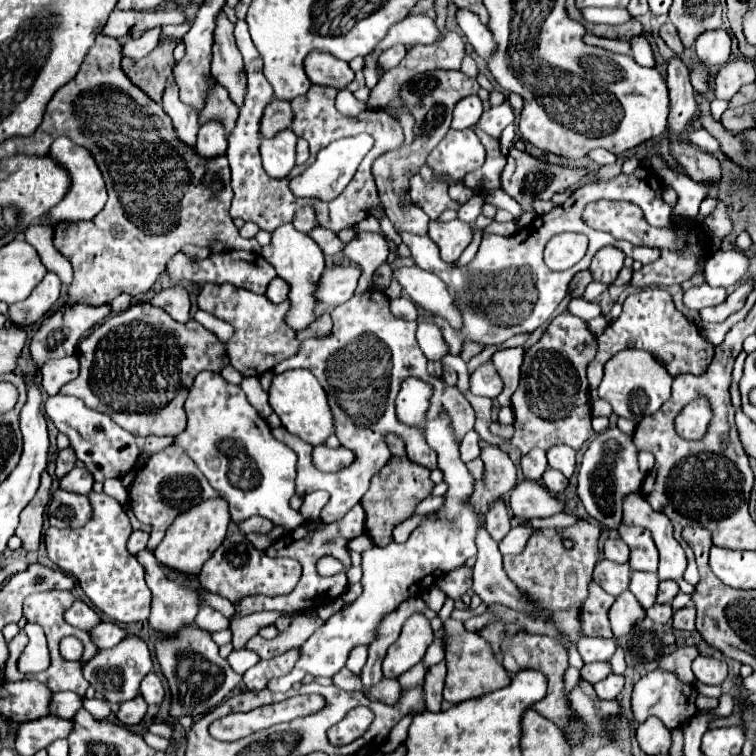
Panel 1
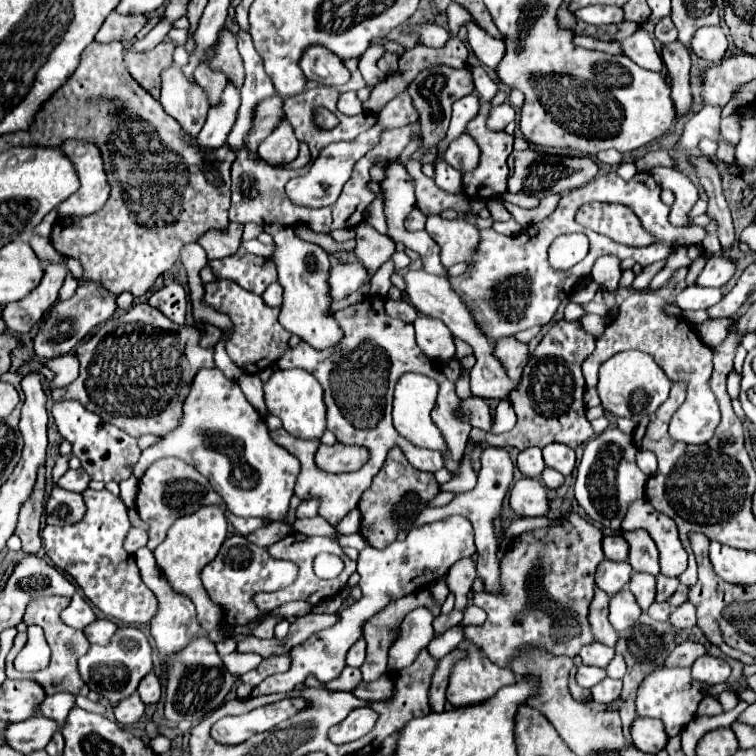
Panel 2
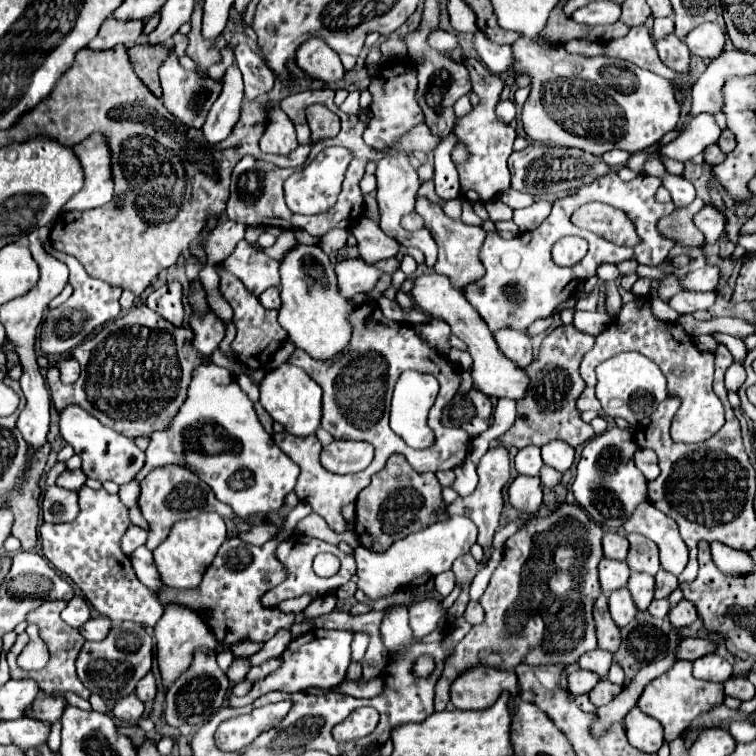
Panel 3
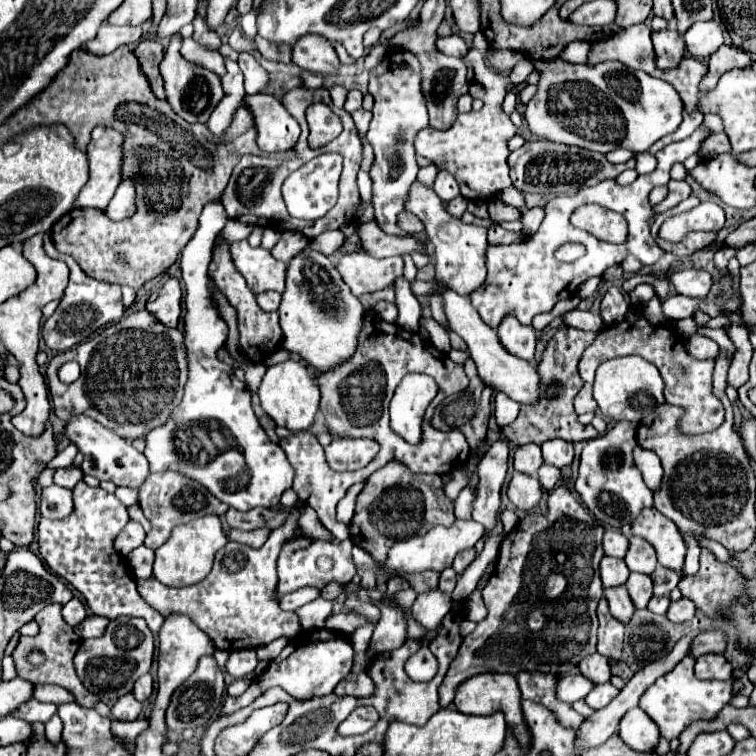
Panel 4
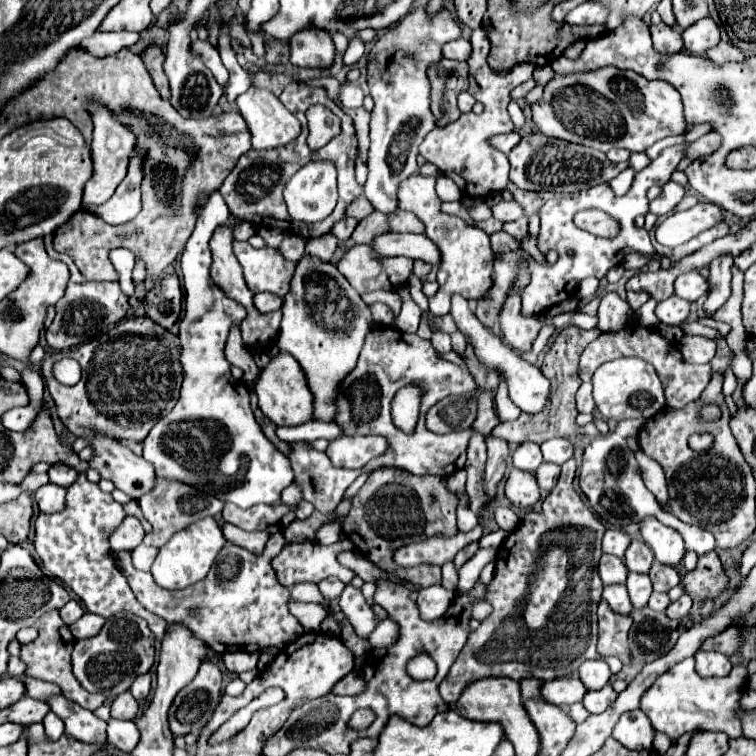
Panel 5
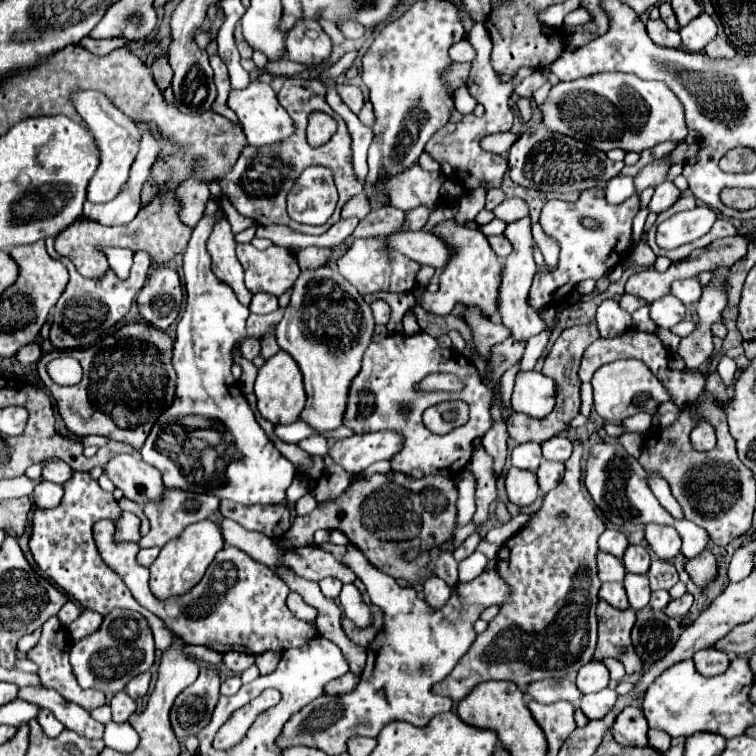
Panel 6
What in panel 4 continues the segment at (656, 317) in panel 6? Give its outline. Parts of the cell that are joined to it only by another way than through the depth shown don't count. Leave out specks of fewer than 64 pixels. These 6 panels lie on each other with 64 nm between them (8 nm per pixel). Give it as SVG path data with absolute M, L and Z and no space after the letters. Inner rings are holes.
M674 294L674 296L670 296L668 300L664 300L662 302L662 312L664 312L664 316L668 318L668 320L674 320L674 322L678 322L678 320L684 320L684 318L688 318L688 316L692 316L692 312L700 306L700 298L686 298L686 296L680 296L680 294Z

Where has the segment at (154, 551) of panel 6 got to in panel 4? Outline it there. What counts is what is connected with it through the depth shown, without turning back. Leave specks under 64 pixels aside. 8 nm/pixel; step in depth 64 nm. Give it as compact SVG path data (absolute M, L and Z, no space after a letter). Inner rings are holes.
M138 546L136 550L132 550L128 554L128 562L130 562L130 568L132 568L134 576L150 578L152 562L154 562L154 550L150 550L146 546Z

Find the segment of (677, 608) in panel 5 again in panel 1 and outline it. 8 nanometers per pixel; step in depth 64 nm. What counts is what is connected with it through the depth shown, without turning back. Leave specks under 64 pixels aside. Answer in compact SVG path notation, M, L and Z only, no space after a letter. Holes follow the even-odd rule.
M692 606L676 610L672 616L672 624L678 630L694 630L694 622L696 622L696 610Z

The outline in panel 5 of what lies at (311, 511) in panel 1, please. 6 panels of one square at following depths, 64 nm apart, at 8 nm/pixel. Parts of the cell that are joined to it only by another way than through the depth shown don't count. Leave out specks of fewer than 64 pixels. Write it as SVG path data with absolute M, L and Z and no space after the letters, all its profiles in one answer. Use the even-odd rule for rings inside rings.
M274 534L268 540L268 548L262 556L254 556L240 546L226 544L216 556L208 576L198 584L178 592L158 588L150 572L136 570L132 566L132 550L110 550L110 556L146 610L162 616L168 624L186 626L194 638L202 640L218 654L232 650L258 652L270 646L288 646L304 634L302 624L288 612L286 606L290 590L278 582L274 570L270 568L270 560L280 552L284 544L286 542L282 534Z

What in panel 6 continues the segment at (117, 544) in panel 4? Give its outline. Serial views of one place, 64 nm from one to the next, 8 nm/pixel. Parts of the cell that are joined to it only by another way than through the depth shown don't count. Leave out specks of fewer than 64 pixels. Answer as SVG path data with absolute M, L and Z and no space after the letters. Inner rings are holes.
M122 512L122 516L116 522L116 540L118 542L120 540L122 542L126 542L126 540L138 542L140 540L138 528L140 528L140 518L136 514L132 514L132 512Z

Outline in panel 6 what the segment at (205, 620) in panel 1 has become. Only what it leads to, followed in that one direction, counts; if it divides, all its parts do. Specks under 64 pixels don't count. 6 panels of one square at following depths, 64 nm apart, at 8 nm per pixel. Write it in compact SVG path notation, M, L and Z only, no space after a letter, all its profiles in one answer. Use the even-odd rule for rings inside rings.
M202 520L196 524L190 524L174 542L168 542L154 564L150 566L150 590L158 600L168 600L180 594L186 594L194 584L198 584L214 560L216 552L224 548L224 538L220 534L220 528L212 520Z

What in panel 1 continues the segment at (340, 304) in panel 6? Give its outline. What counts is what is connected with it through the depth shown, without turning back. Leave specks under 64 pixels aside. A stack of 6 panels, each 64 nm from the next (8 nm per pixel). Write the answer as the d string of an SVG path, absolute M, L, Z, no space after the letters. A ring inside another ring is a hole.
M278 226L272 232L272 242L266 248L262 248L262 258L266 258L276 268L278 276L290 286L290 292L288 292L290 310L286 312L284 322L296 332L310 328L318 320L318 314L316 314L318 300L314 298L314 290L318 288L318 282L326 268L326 260L324 260L320 246L308 234L296 232L292 226L288 228Z

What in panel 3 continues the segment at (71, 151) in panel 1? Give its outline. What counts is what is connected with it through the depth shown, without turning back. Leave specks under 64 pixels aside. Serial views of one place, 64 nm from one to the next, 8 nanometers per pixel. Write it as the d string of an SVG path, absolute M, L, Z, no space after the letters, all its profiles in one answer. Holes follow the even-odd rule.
M92 132L82 144L74 148L78 154L86 182L78 194L64 206L64 210L88 210L104 206L114 196L114 178L112 178L112 154L108 140L102 132Z

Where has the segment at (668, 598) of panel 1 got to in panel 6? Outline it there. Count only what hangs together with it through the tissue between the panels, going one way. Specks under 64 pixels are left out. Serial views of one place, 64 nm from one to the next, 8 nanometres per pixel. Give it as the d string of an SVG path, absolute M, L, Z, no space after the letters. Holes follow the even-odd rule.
M652 558L648 578L650 578L650 588L652 590L658 590L658 588L670 590L678 582L678 572L670 562L664 562L660 558Z

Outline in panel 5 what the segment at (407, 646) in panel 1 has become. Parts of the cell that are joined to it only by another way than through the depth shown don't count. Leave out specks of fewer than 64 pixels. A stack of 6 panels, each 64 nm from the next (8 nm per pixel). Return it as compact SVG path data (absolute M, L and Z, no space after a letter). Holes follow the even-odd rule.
M434 584L434 586L422 588L418 592L418 600L416 602L418 602L420 616L424 620L434 620L434 618L440 618L450 608L452 600L454 600L454 592L446 590L440 584Z

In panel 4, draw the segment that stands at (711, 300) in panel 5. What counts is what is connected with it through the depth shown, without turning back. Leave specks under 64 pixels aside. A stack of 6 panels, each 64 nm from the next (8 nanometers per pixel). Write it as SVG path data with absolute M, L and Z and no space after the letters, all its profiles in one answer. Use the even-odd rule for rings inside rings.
M723 248L714 254L714 264L716 264L716 270L722 274L722 278L728 276L728 260L735 254L736 250L733 248Z

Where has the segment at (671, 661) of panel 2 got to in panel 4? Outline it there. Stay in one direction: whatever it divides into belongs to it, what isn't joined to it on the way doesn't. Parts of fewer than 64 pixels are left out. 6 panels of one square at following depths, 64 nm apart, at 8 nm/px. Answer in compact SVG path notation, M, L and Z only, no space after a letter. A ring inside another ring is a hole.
M722 630L704 632L704 634L700 634L698 638L694 638L694 646L692 646L690 656L698 658L698 656L708 654L708 652L724 654L724 652L726 652L726 646L728 646L728 640L726 640L726 634L724 634Z

